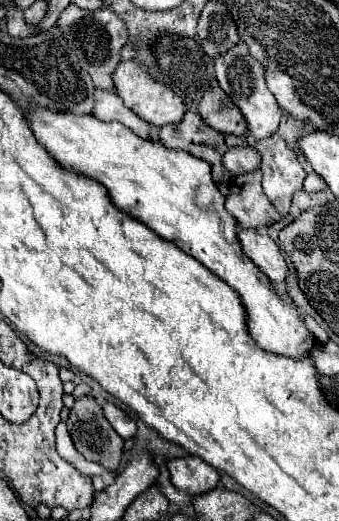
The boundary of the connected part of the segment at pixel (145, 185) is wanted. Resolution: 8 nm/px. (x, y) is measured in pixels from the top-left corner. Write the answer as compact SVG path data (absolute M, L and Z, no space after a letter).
M30 104L24 116L36 140L40 140L40 144L48 150L48 154L54 158L54 162L60 168L74 170L74 174L82 174L86 178L94 178L94 182L102 184L108 190L108 196L116 208L126 212L130 218L142 222L146 228L156 232L162 240L176 244L182 252L196 258L212 274L216 274L230 288L234 288L246 306L246 312L250 316L248 330L260 348L274 354L284 354L288 358L308 358L308 350L314 344L314 336L302 324L300 314L294 308L290 296L274 288L270 280L258 268L254 268L254 264L246 256L242 256L240 244L236 240L238 224L226 212L224 196L218 192L216 184L212 182L210 166L204 160L194 158L182 150L166 148L160 142L142 140L138 134L130 132L130 128L118 122L102 122L92 114L78 116L72 112L50 112L48 108L38 108L38 104Z

